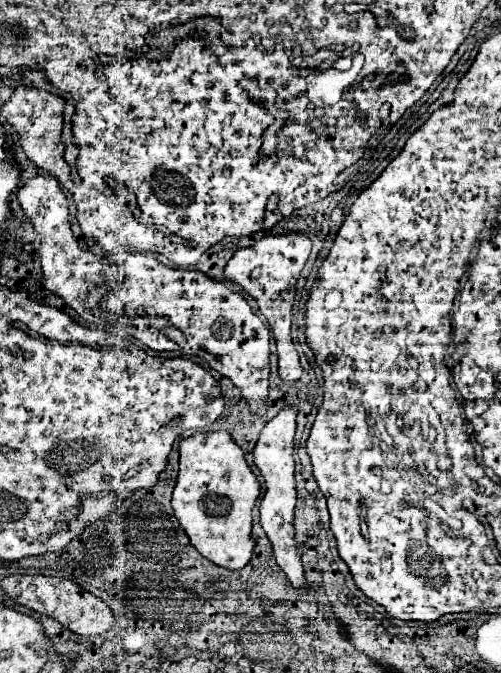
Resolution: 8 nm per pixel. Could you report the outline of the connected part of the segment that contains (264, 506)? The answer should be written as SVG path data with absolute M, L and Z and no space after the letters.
M285 405L281 407L281 411L263 427L259 441L253 449L253 459L257 469L261 471L263 479L265 479L265 495L261 501L261 527L267 533L271 545L273 545L273 553L277 559L277 565L285 571L285 575L289 577L289 581L293 583L293 587L303 587L305 579L303 579L303 563L297 555L295 549L295 541L293 541L293 509L295 509L295 501L297 501L297 493L295 493L295 461L293 461L293 437L295 437L295 419L297 419L299 409L293 405Z

